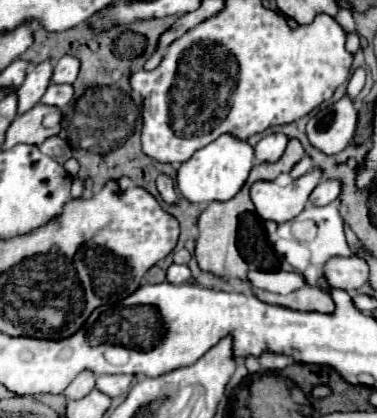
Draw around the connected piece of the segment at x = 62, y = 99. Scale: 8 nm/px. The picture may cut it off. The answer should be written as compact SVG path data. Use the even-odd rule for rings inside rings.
M50 84L46 94L42 96L42 104L50 104L50 106L66 106L74 96L74 88L72 84Z

